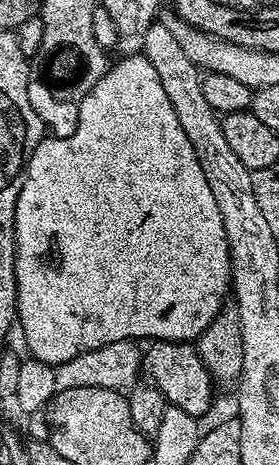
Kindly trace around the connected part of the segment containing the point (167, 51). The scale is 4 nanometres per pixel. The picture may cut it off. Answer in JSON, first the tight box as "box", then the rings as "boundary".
{"box":[142,21,225,141],"boundary":[[[162,21],[151,24],[151,28],[143,33],[142,54],[157,69],[157,77],[161,77],[161,85],[165,89],[165,97],[169,97],[169,105],[173,105],[173,113],[177,113],[177,121],[181,121],[181,129],[185,129],[185,137],[189,141],[225,141],[225,133],[221,133],[220,116],[209,107],[203,92],[203,80],[200,68],[187,56],[179,39]]]}

